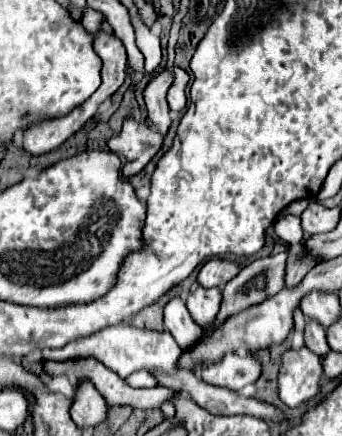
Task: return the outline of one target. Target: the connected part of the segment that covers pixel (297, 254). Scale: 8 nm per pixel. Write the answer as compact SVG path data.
M304 234L302 242L292 244L290 252L288 252L288 262L286 262L286 288L290 286L298 286L298 282L304 278L304 274L308 274L316 264L320 264L322 260L312 256L310 250L306 248L306 240L310 236Z

